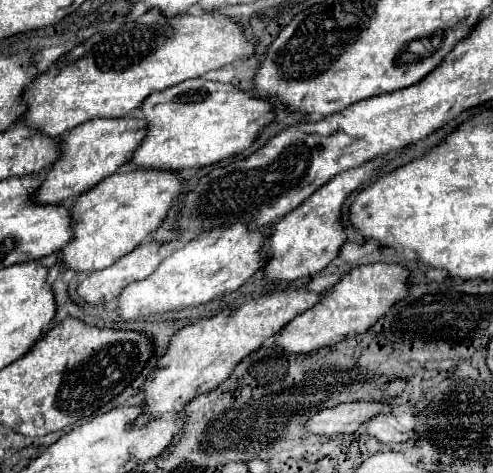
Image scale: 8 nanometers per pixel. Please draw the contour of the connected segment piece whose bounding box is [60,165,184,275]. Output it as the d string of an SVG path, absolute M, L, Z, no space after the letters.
M130 165L124 171L106 177L74 201L74 239L60 251L62 265L82 275L106 269L120 257L134 251L164 223L180 193L184 193L182 177L168 169L136 169L136 165Z

